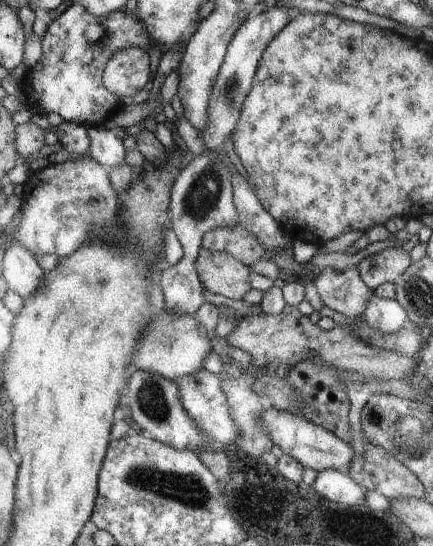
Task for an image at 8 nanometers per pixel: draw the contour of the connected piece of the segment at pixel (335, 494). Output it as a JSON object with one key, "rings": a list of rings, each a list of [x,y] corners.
{"rings":[[[335,469],[319,471],[313,489],[329,501],[337,501],[343,505],[365,504],[368,489],[358,485],[349,475],[343,475]]]}

